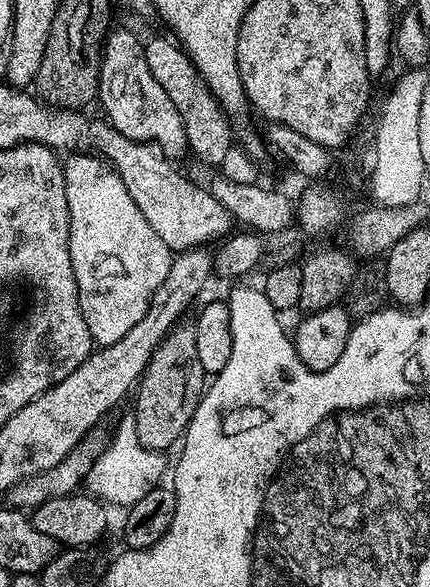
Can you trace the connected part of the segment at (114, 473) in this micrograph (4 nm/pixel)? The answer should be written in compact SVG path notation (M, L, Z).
M127 419L115 429L115 434L111 437L111 442L103 449L100 457L96 456L91 463L91 469L87 473L85 489L92 497L99 498L100 501L108 506L123 505L130 507L141 499L149 490L156 488L163 477L163 472L168 472L169 461L167 461L162 452L158 449L147 449L137 439L134 420Z

